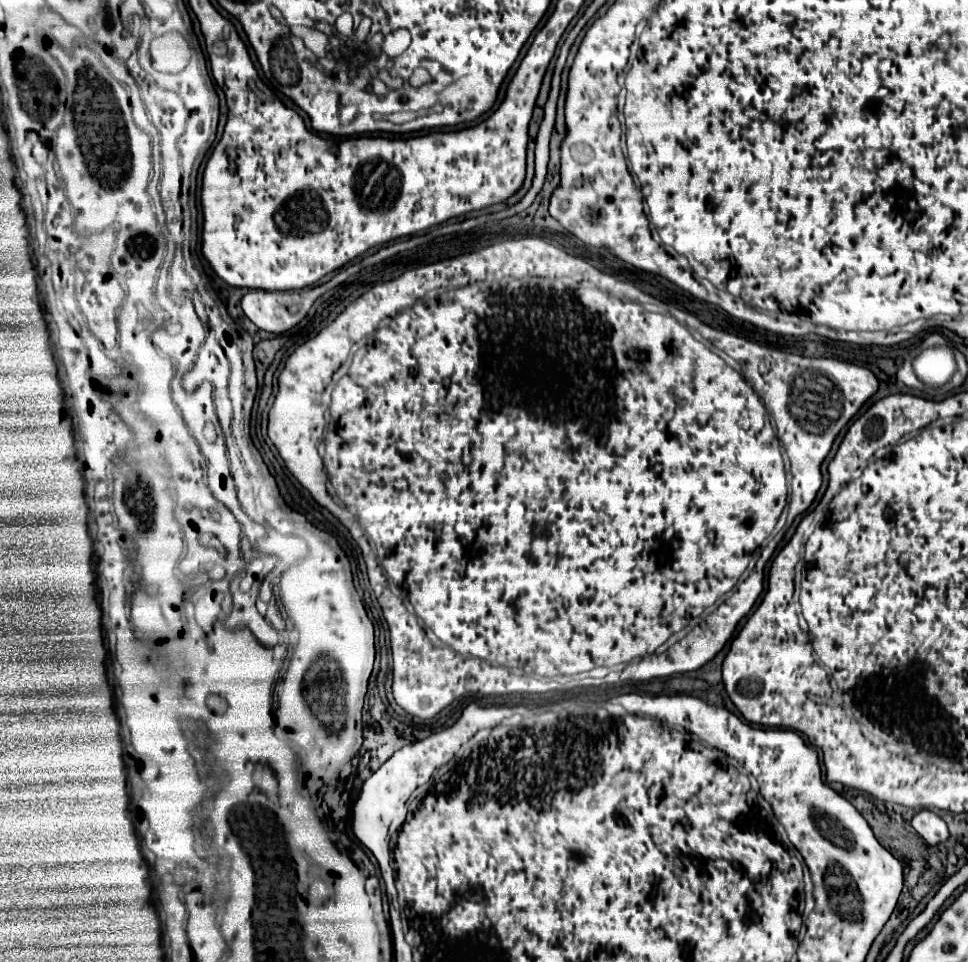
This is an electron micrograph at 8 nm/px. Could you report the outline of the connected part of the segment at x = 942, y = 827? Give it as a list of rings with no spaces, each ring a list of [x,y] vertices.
[[[924,809],[924,811],[920,811],[920,813],[914,815],[912,827],[916,829],[916,833],[928,845],[938,845],[938,843],[944,843],[948,839],[948,827],[946,827],[946,823],[938,815],[934,815],[932,811],[928,811],[928,809]]]

